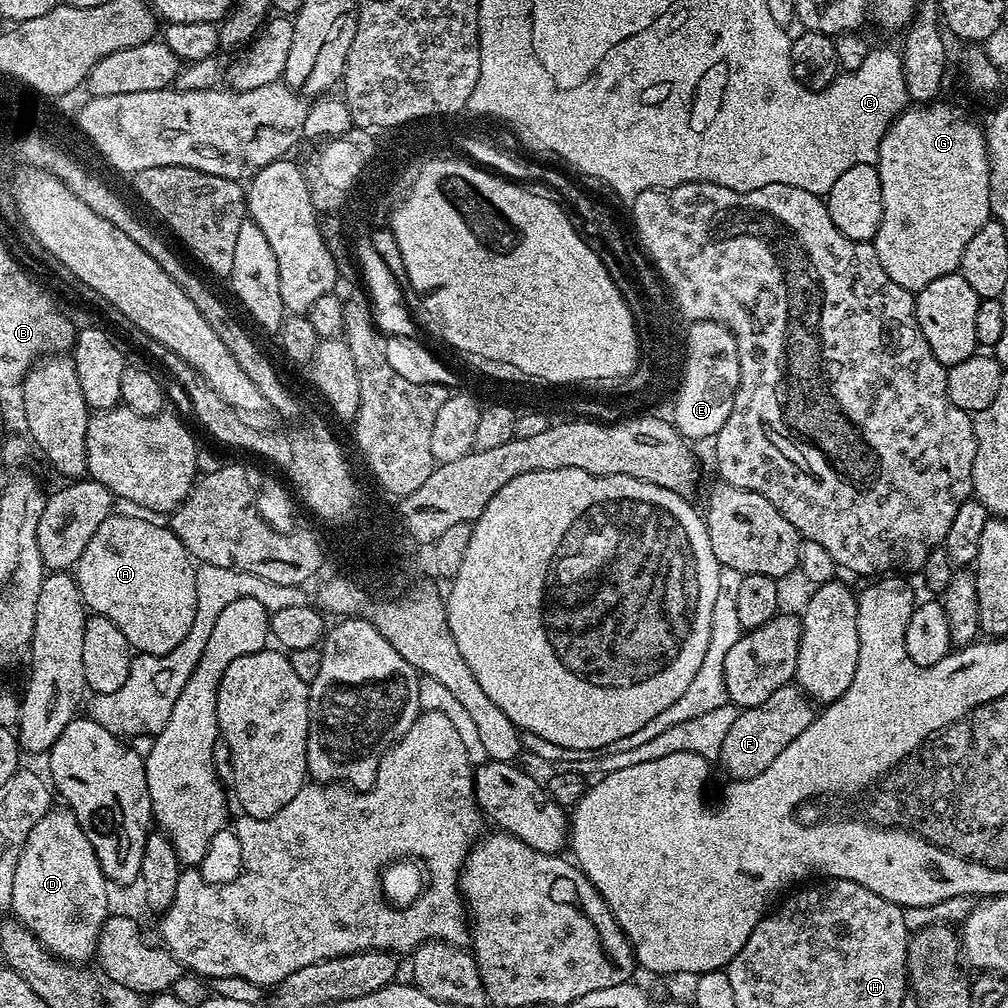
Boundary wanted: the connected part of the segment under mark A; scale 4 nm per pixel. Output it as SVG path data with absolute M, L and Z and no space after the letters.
M110 515L106 518L106 522L102 522L102 526L98 526L98 530L94 530L94 538L90 538L86 550L82 550L82 558L76 563L74 575L84 599L85 609L89 613L104 616L110 622L114 622L114 626L118 626L118 630L122 630L122 634L126 634L126 642L132 645L137 653L145 656L170 654L170 650L174 650L174 646L178 646L178 642L182 642L182 638L186 638L186 634L194 622L194 614L196 613L196 568L192 557L186 550L186 546L182 546L182 542L174 535L171 527L164 525L163 528L162 525L155 524L152 520L143 520L140 516Z

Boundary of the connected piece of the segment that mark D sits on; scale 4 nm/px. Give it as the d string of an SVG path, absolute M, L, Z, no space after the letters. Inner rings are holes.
M53 806L46 815L34 822L34 830L18 854L18 866L14 866L11 915L31 930L54 956L74 964L83 965L96 955L96 943L103 928L104 920L110 915L108 909L108 888L110 881L104 876L94 846L82 830L78 818L67 806Z

